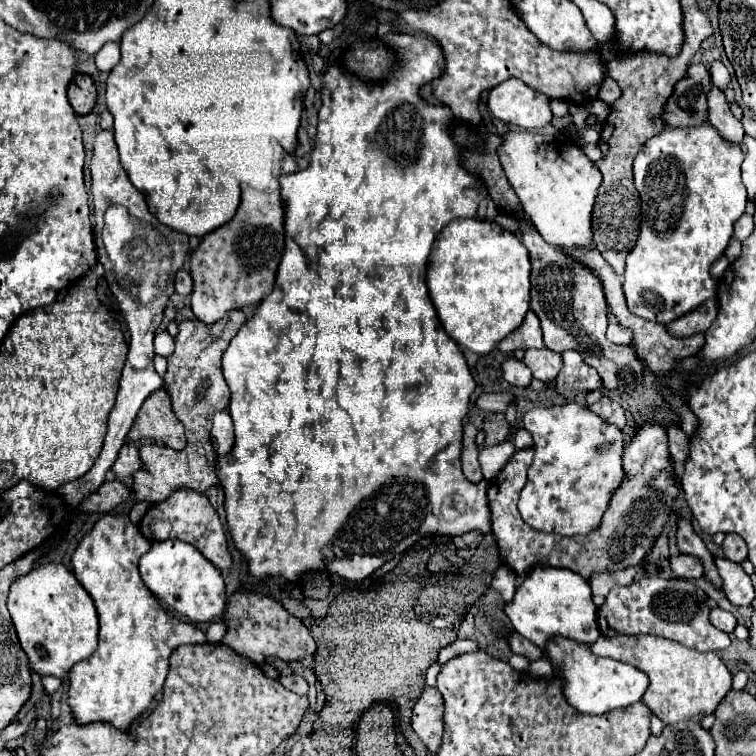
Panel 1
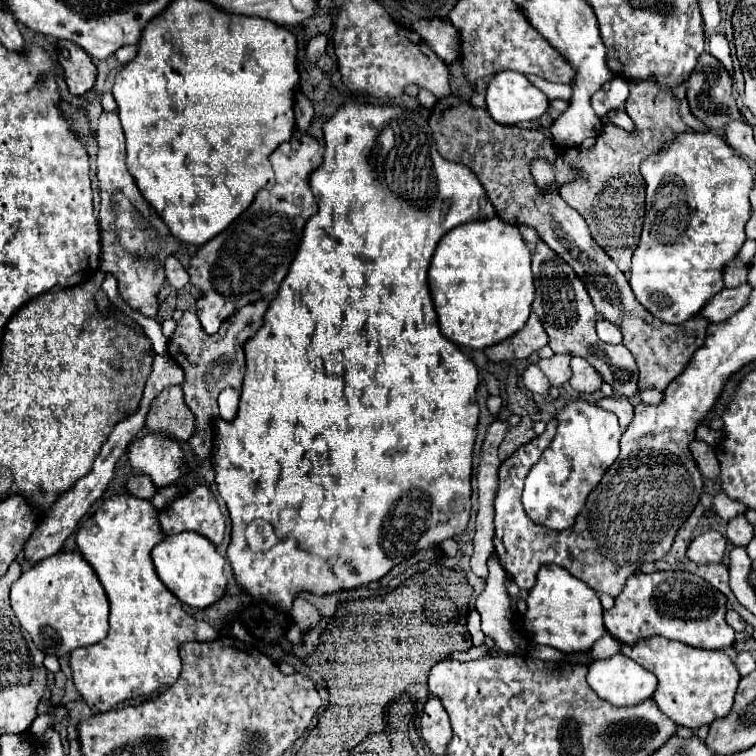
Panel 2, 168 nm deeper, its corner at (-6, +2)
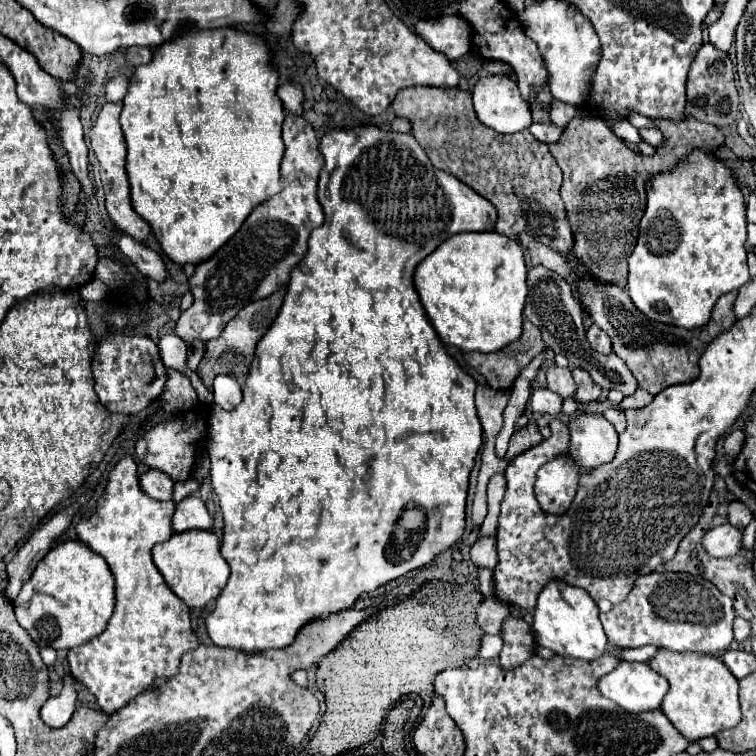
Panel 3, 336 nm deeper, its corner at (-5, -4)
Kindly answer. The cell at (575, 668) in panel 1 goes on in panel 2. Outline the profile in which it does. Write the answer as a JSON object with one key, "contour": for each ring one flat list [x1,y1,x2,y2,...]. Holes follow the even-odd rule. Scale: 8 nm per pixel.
{"contour":[[616,654,614,658,606,658,602,662,590,662,588,684,602,700,606,700,614,706,636,706,636,704,652,698,652,694,658,686,658,680,650,670,642,668,632,658,628,658,624,654]]}

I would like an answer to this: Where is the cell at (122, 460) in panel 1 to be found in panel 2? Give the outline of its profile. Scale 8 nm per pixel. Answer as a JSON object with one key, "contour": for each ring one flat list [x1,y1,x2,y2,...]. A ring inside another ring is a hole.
{"contour":[[146,434,128,448,128,460,136,472,150,474,158,488,178,482,188,470,182,446,164,434]]}

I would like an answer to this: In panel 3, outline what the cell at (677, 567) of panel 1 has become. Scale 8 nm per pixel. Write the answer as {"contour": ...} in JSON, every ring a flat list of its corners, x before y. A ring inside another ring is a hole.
{"contour":[[721,524,711,528,705,538,705,552,709,552,709,556,717,556,717,558,729,558,735,556,741,550,741,532,737,528,733,528,731,524]]}

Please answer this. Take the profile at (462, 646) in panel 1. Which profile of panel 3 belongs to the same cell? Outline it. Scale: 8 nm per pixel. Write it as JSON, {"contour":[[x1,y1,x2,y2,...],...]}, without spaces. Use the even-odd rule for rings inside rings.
{"contour":[[485,596,481,606,477,608,477,624,483,634,497,634,507,616,509,616,509,606,501,604,493,596]]}

